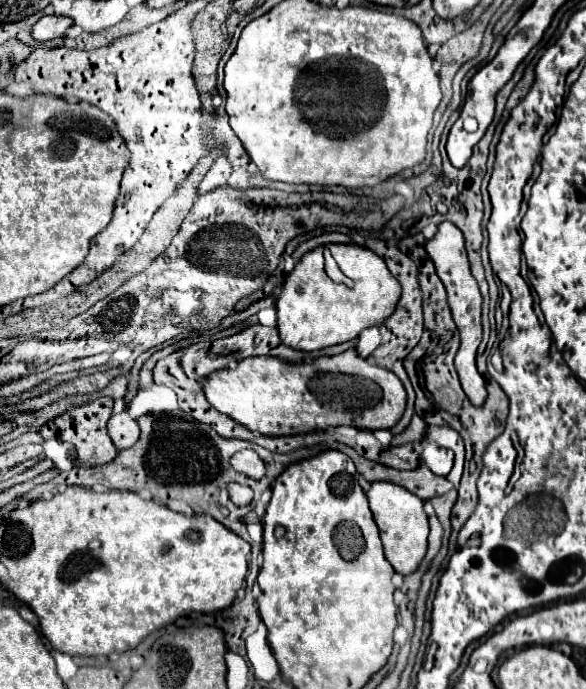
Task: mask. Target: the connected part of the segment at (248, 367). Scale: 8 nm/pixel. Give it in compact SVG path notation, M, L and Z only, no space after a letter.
M348 349L336 357L318 357L314 363L288 363L276 357L248 357L238 363L236 369L214 371L208 379L204 379L204 393L212 407L220 413L230 415L240 425L248 427L260 435L298 435L310 433L314 429L328 427L356 427L364 431L390 429L394 427L406 407L406 391L402 381L388 369L378 365L370 365L362 359L356 349Z

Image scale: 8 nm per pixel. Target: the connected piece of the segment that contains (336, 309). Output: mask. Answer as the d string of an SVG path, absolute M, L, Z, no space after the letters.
M328 245L332 257L336 259L340 271L354 281L354 287L346 287L344 283L334 283L324 271L324 247L316 247L308 251L288 273L280 299L276 303L278 309L278 331L284 345L296 351L318 351L338 343L346 343L356 339L362 329L382 325L396 309L398 299L402 295L400 283L392 277L382 257L378 257L368 247L360 245Z

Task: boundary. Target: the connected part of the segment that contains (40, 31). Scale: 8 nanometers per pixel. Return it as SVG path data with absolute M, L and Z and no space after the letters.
M58 15L42 17L40 21L34 23L32 37L36 41L50 41L56 37L64 37L64 33L70 25L72 25L72 19L68 19L68 17L58 17Z

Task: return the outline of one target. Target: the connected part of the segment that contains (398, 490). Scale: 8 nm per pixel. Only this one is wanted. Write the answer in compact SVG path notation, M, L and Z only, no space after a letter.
M372 483L370 491L366 493L370 501L370 511L374 515L374 521L380 529L384 555L390 561L390 565L400 575L410 575L418 569L422 563L426 549L428 549L428 515L424 513L422 499L416 499L410 491L404 491L402 487L396 487L394 483Z

